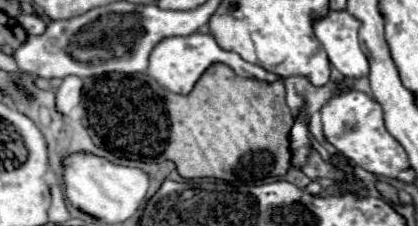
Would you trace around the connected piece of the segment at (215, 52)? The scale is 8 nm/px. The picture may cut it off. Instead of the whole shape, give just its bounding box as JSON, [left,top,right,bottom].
[147,34,279,94]

